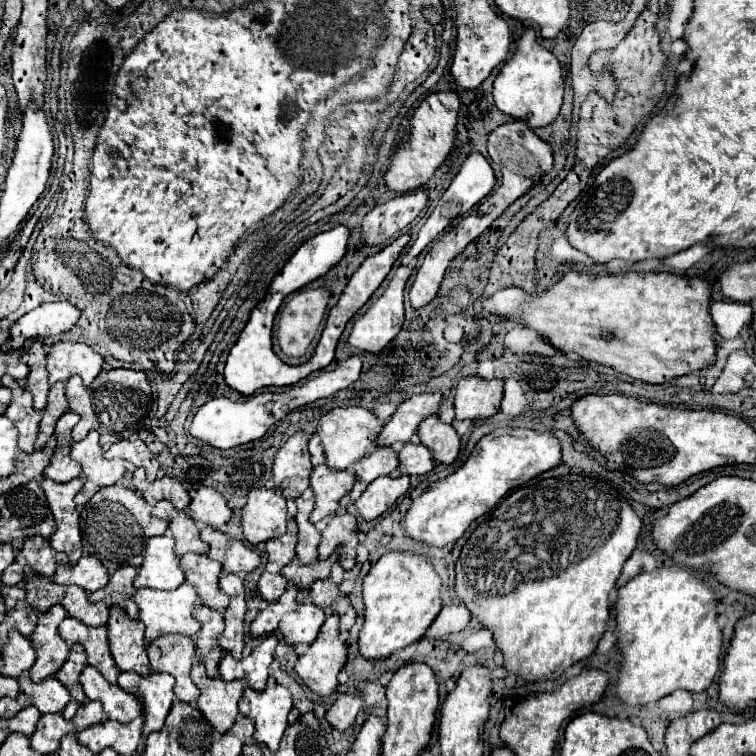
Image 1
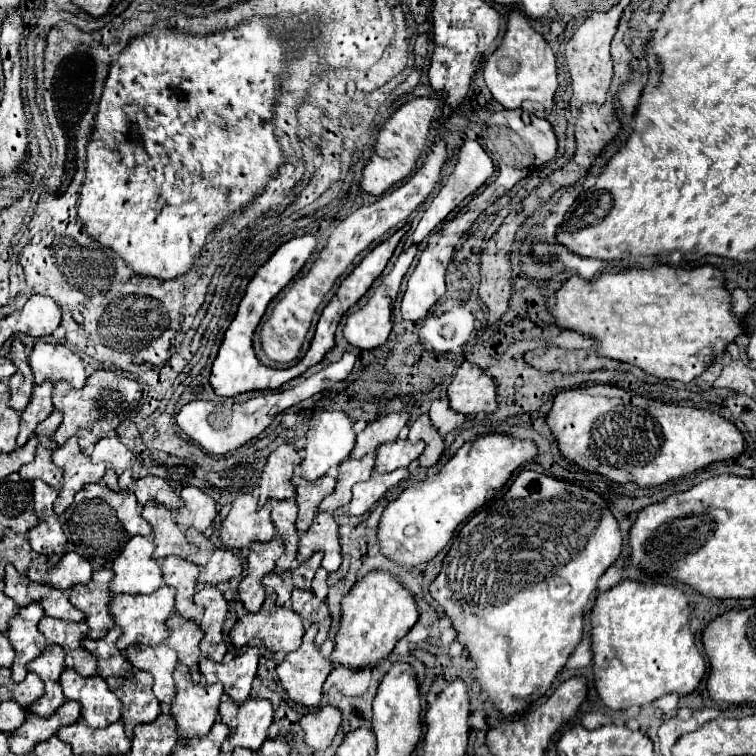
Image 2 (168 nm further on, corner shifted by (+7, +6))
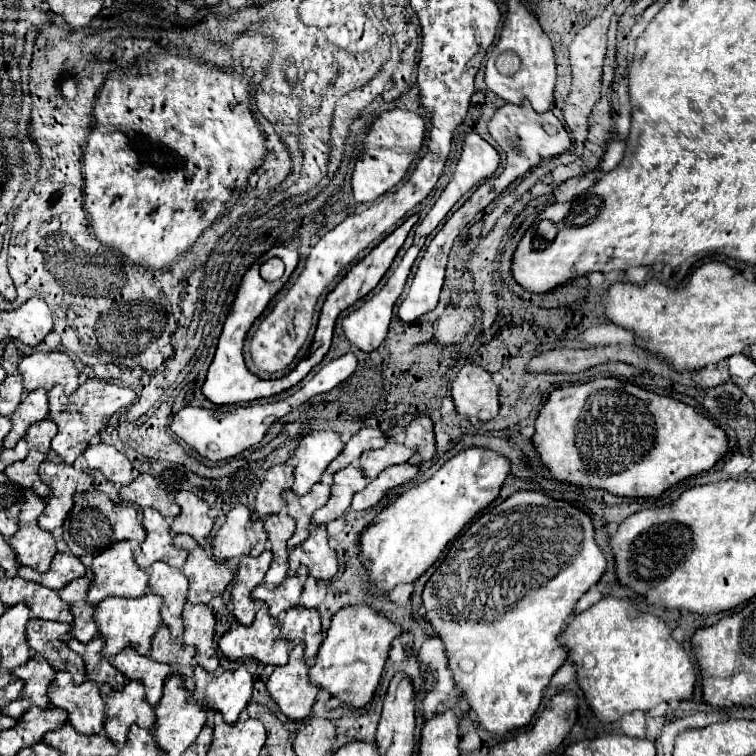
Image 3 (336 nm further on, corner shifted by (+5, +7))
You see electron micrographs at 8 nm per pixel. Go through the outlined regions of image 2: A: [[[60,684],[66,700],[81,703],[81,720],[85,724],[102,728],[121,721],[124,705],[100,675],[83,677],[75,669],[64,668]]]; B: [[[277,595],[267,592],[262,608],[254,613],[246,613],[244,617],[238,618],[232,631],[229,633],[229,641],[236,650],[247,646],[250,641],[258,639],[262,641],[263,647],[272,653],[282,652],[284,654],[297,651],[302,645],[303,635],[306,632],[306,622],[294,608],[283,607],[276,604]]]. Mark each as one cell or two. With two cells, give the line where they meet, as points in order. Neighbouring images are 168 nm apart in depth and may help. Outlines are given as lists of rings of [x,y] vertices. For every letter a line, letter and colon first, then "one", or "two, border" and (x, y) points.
A: one
B: one

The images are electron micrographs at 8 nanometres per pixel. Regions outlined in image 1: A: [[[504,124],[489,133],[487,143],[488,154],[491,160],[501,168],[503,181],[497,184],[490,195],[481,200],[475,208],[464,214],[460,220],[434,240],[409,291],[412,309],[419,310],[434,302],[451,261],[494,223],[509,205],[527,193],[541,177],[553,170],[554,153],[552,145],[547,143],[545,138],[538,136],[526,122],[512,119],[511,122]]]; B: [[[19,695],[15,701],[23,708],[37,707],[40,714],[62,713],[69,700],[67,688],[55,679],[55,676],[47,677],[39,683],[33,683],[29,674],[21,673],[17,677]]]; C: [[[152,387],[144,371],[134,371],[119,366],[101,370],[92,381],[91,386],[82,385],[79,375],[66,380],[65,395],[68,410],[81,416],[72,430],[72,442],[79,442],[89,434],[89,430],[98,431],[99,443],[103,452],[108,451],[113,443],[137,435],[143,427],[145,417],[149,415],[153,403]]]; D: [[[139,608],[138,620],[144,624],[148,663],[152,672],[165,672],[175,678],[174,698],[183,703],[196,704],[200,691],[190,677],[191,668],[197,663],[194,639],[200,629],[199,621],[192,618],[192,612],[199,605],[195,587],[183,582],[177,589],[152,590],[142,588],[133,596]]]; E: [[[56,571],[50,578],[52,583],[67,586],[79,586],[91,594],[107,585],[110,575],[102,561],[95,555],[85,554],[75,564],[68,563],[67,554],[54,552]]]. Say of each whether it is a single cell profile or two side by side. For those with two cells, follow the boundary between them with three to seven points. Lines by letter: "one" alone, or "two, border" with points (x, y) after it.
A: one
B: one
C: one
D: two, border (193, 640), (187, 635), (173, 632), (161, 634), (147, 645)
E: one

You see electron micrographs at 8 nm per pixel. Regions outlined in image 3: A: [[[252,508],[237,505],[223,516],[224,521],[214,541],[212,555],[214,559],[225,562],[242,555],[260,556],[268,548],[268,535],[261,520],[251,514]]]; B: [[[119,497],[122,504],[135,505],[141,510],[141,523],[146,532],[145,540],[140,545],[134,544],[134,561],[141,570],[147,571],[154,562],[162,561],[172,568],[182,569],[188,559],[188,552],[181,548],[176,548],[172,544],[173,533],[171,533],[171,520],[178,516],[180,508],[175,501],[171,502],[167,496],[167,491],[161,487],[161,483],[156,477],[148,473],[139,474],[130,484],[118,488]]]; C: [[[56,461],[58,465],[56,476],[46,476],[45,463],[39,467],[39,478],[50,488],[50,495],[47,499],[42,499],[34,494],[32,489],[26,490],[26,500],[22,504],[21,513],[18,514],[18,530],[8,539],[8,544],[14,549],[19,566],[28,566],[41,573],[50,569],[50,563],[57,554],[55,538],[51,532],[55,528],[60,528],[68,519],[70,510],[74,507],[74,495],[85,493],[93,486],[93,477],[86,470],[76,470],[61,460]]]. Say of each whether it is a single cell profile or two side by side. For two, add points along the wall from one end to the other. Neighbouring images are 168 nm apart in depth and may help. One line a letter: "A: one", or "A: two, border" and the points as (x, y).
A: one
B: two, border (141, 510), (146, 507), (152, 507), (163, 517), (170, 520)
C: two, border (45, 499), (43, 509), (37, 517), (37, 523), (50, 532)

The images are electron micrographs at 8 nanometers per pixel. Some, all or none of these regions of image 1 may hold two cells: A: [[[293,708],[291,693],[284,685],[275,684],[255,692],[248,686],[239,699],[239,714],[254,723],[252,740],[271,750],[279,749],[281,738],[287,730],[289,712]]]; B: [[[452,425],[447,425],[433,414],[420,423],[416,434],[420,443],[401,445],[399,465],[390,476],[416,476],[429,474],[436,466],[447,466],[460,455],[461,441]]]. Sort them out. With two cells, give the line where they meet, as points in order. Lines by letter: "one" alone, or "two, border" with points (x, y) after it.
A: one
B: two, border (420, 443), (431, 453), (432, 459), (437, 465)

